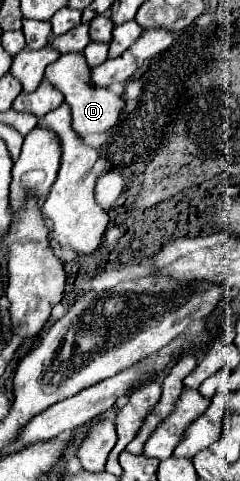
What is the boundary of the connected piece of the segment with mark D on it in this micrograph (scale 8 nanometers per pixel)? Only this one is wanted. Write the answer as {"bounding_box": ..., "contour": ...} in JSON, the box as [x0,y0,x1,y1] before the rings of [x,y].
{"bounding_box":[45,52,125,136],"contour":[[[83,52],[61,54],[59,60],[49,64],[45,78],[65,94],[65,102],[69,102],[71,114],[73,114],[73,128],[75,128],[75,132],[79,132],[79,136],[107,132],[117,124],[121,110],[125,108],[125,100],[123,100],[123,96],[111,92],[109,88],[99,88],[91,82],[91,68],[89,68]]]}

